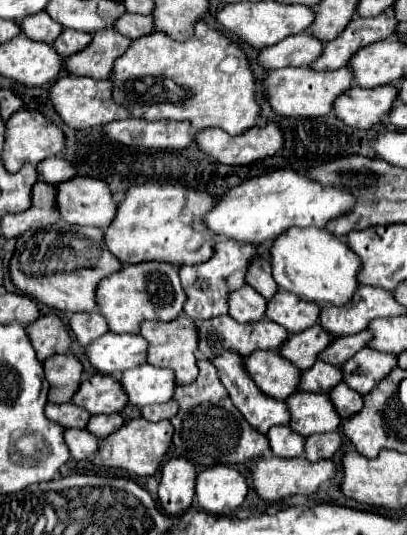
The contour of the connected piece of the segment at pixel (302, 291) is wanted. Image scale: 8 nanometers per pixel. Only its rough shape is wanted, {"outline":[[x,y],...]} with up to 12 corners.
{"outline":[[319,228],[271,246],[279,288],[343,306],[359,288],[357,254]]}

